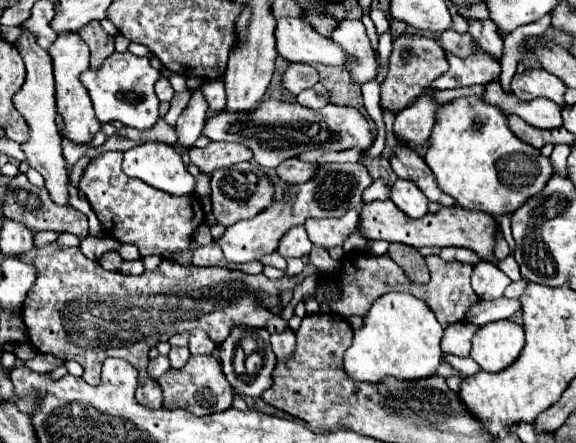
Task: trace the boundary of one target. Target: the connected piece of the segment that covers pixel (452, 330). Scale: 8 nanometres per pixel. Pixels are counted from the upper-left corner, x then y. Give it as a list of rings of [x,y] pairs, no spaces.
[[[471,322],[451,324],[445,330],[445,336],[441,340],[443,354],[455,354],[459,358],[467,358],[471,352],[471,336],[475,336],[477,330],[479,330],[479,326],[475,326]]]

